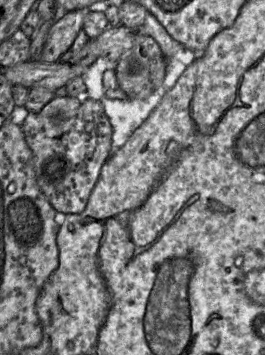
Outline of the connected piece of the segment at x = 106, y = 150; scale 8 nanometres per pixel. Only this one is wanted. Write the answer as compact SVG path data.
M59 92L40 111L30 111L21 127L33 153L36 181L49 204L63 214L83 212L101 168L111 155L113 129L102 103L87 95L72 97Z

